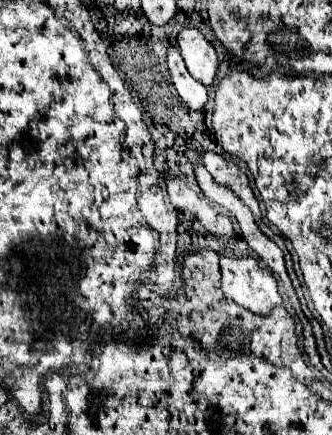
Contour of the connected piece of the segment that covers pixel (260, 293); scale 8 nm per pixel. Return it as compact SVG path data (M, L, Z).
M222 254L220 256L220 270L222 270L222 290L224 296L240 304L242 308L248 308L254 314L266 316L274 306L282 304L282 298L278 294L278 282L274 274L258 264L252 256L230 256Z

